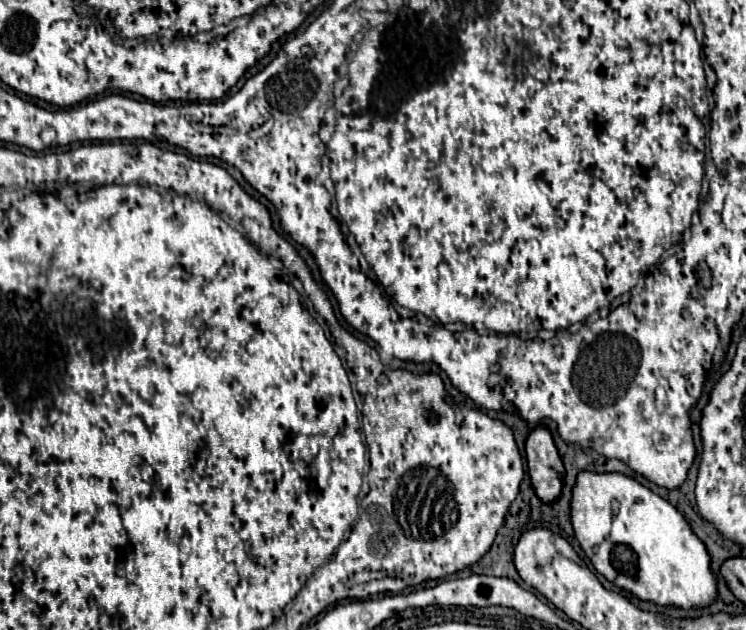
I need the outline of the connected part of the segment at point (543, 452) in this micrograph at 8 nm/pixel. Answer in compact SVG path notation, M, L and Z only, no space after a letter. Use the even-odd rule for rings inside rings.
M536 426L526 440L526 462L532 486L542 502L554 502L562 490L564 464L548 426Z

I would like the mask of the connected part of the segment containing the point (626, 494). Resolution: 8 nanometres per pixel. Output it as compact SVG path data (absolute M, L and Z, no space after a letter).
M578 472L576 484L572 488L570 518L576 540L584 554L590 558L594 568L610 582L614 580L618 588L632 592L640 600L648 600L660 606L696 608L714 600L716 580L710 572L710 556L706 546L698 540L684 516L668 500L654 494L634 478L628 478L620 472Z

